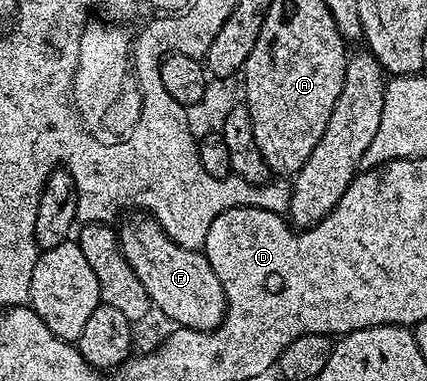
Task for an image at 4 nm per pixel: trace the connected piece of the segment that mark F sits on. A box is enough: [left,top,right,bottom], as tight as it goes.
[118,212,226,330]

